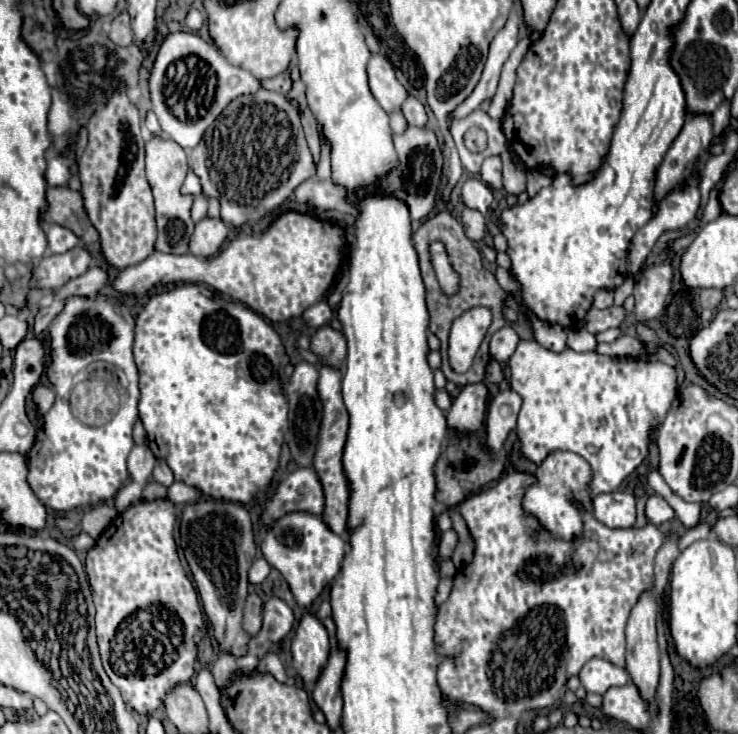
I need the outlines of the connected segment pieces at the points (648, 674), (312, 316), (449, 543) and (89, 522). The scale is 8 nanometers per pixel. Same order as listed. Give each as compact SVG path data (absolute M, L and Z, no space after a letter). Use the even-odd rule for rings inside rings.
M643 592L639 598L637 606L631 610L629 624L627 624L627 664L625 670L629 672L633 684L637 686L643 702L649 706L651 716L657 716L657 686L659 686L659 644L657 644L657 634L655 634L655 616L657 616L657 606L655 600L649 592Z
M325 300L309 306L309 308L303 312L303 316L301 316L301 320L303 320L307 326L311 326L311 328L319 328L319 326L327 324L329 318L331 318L331 308L329 308L329 304L327 304Z
M451 528L451 530L447 530L447 532L441 534L441 540L439 540L439 554L441 554L443 558L451 558L455 546L457 546L457 532Z
M101 504L101 506L95 506L91 510L85 512L83 520L81 520L81 530L85 534L89 534L91 538L97 538L109 524L111 520L115 518L115 508L113 506L107 506L107 504Z

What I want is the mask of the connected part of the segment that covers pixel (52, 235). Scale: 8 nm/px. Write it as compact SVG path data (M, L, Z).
M51 224L51 226L49 226L49 230L47 230L47 242L51 242L49 246L51 246L51 252L53 252L53 254L67 252L67 250L71 250L73 246L79 244L77 236L75 236L71 230L67 230L67 228L59 226L59 224Z

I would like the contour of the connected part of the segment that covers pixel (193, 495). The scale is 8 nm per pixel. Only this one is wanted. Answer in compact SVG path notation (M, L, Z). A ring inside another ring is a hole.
M175 481L167 490L167 499L177 504L189 504L189 502L195 502L199 498L199 490L197 488L191 488L183 482ZM177 486L177 490L175 490Z

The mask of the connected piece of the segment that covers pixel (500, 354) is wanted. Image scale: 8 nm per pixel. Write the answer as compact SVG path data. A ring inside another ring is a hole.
M511 326L497 330L491 338L491 356L499 362L507 362L519 344L519 336Z

